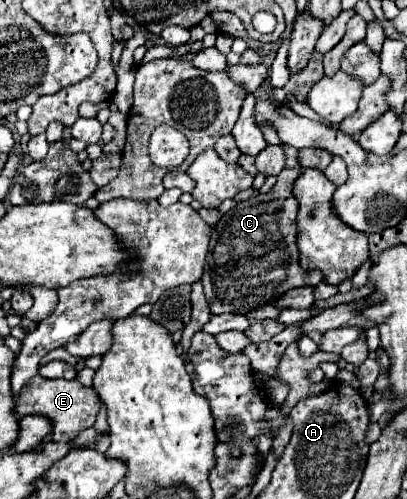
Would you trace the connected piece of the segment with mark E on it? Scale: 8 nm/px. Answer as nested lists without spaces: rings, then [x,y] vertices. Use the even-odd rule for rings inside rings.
[[[42,375],[32,377],[22,391],[18,393],[16,401],[18,415],[44,415],[52,421],[52,435],[58,443],[72,443],[76,435],[94,425],[96,415],[100,411],[100,399],[92,387],[84,387],[78,379],[44,379]]]

